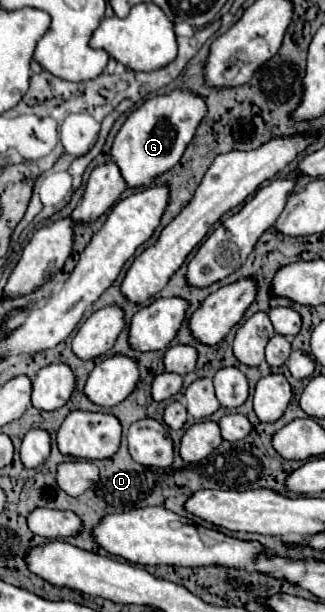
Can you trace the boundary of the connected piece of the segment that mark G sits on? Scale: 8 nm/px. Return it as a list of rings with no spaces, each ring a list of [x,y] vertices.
[[[172,90],[170,94],[164,96],[154,96],[150,100],[146,100],[142,106],[138,106],[124,122],[124,126],[120,128],[120,132],[114,138],[114,146],[112,146],[112,156],[116,160],[116,164],[122,170],[122,176],[126,180],[128,186],[148,186],[156,176],[164,174],[166,170],[170,170],[174,164],[178,164],[178,160],[182,158],[186,146],[192,142],[200,122],[206,116],[206,102],[200,94],[192,92],[192,90]]]

